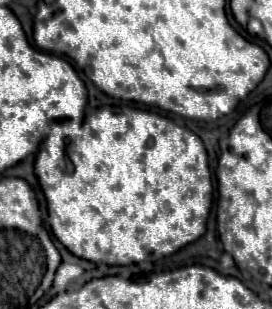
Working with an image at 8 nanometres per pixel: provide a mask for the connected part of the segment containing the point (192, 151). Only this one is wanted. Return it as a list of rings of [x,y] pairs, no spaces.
[[[103,106],[87,115],[84,109],[82,121],[52,121],[46,141],[21,162],[33,164],[42,185],[47,205],[47,216],[42,217],[44,227],[76,257],[94,263],[132,265],[172,255],[206,231],[214,190],[204,143],[190,129],[158,113],[129,106],[114,113]]]

